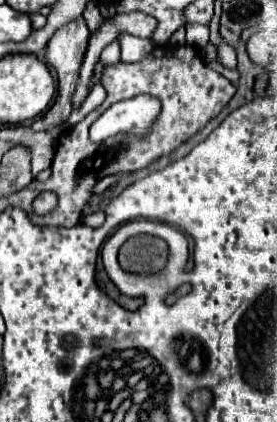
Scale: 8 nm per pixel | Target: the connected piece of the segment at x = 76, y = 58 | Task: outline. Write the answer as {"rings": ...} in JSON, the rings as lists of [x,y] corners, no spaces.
{"rings":[[[77,17],[75,21],[59,27],[53,37],[49,39],[47,43],[47,63],[51,63],[57,71],[57,79],[59,79],[59,95],[55,99],[55,105],[43,115],[39,117],[37,121],[33,121],[35,129],[41,129],[41,127],[55,127],[59,125],[63,119],[67,119],[71,115],[71,99],[73,99],[73,93],[75,93],[75,87],[77,87],[77,79],[79,79],[79,69],[81,69],[81,63],[83,63],[83,55],[85,55],[85,49],[87,49],[87,41],[89,41],[89,35],[91,31],[87,29],[83,17]]]}

